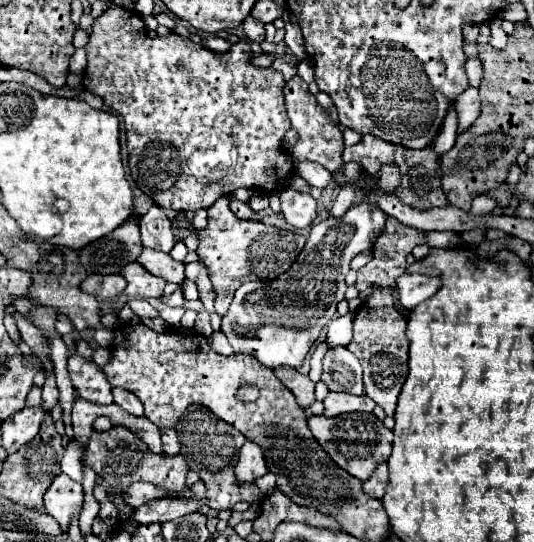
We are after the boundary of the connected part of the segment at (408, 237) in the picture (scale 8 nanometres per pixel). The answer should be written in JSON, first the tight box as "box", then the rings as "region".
{"box":[355,218,425,290],"region":[[[387,218],[387,224],[383,228],[383,232],[379,234],[379,238],[375,240],[373,244],[373,260],[363,266],[357,274],[357,284],[355,288],[357,290],[365,290],[369,286],[381,286],[381,288],[395,288],[395,280],[405,274],[407,270],[407,264],[405,264],[405,258],[411,254],[411,250],[419,244],[425,244],[425,232],[423,230],[417,230],[417,228],[411,228],[411,226],[405,226],[401,224],[399,220],[395,218]]]}

